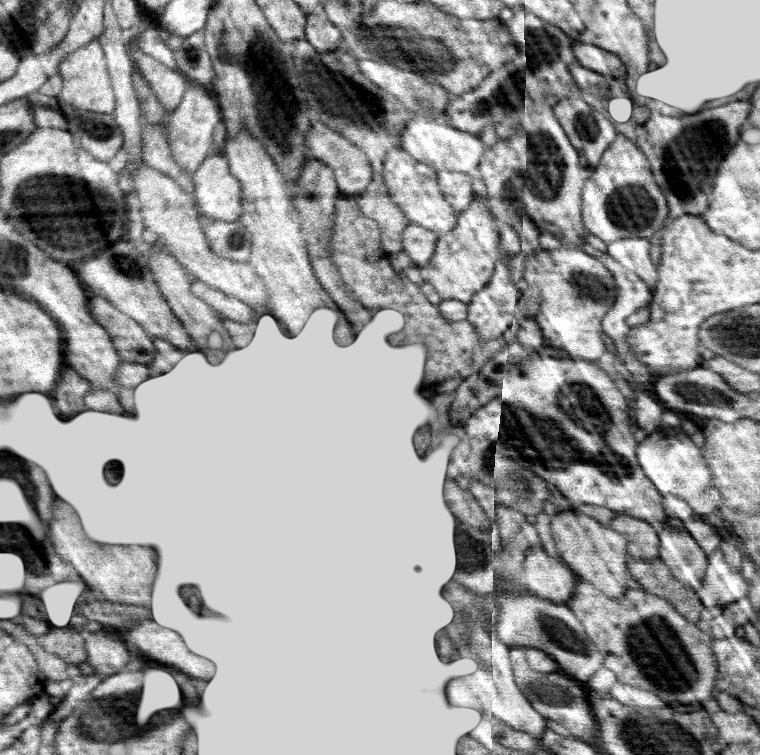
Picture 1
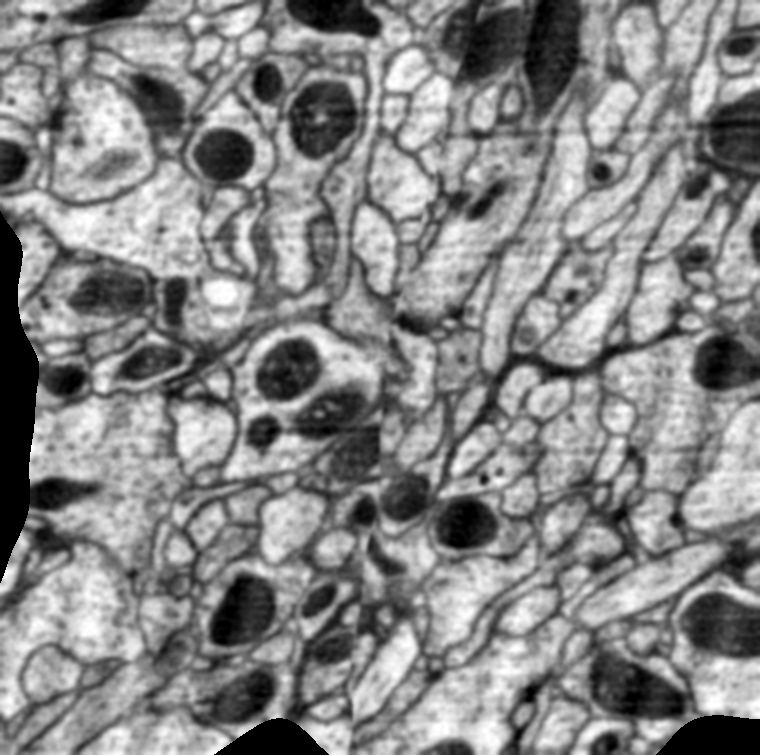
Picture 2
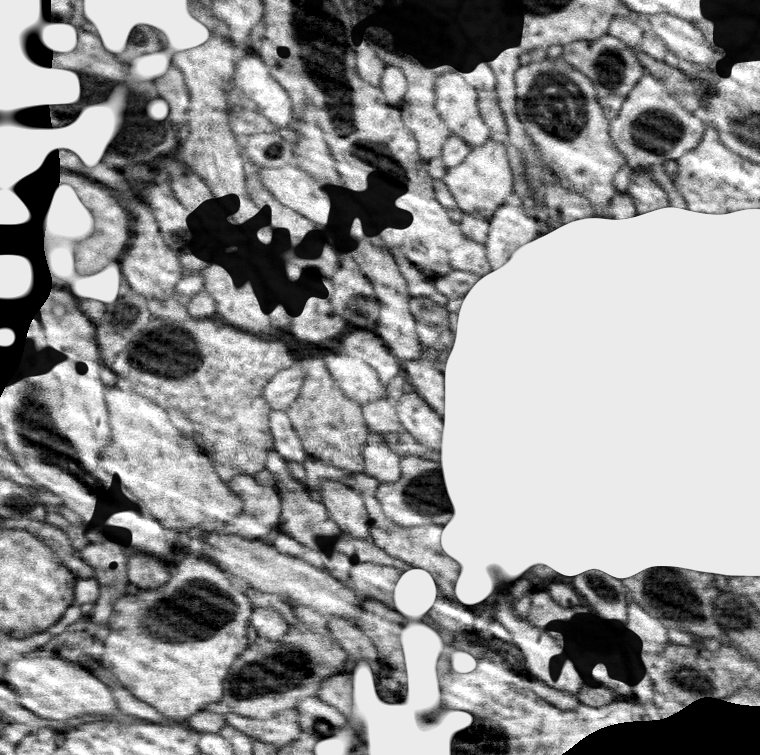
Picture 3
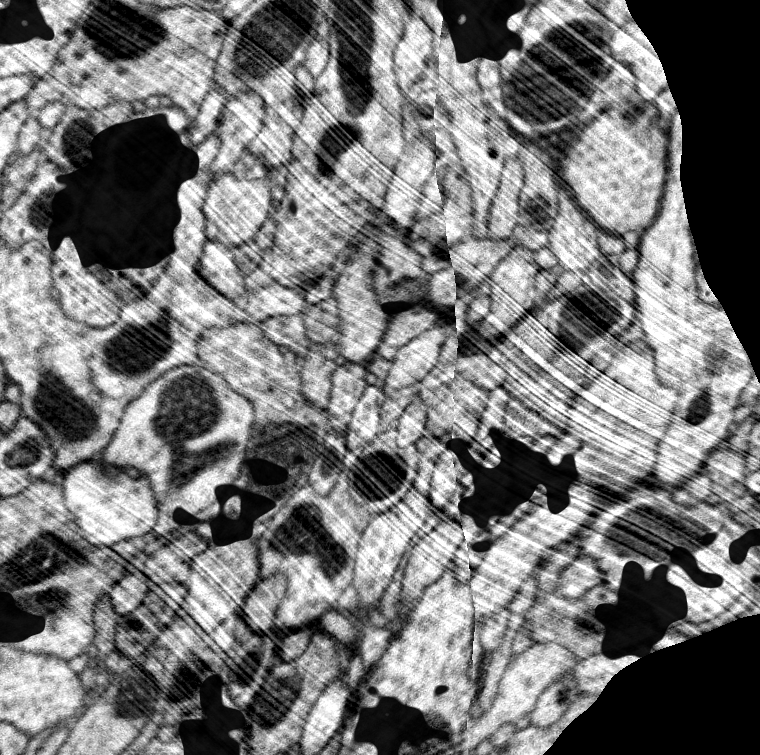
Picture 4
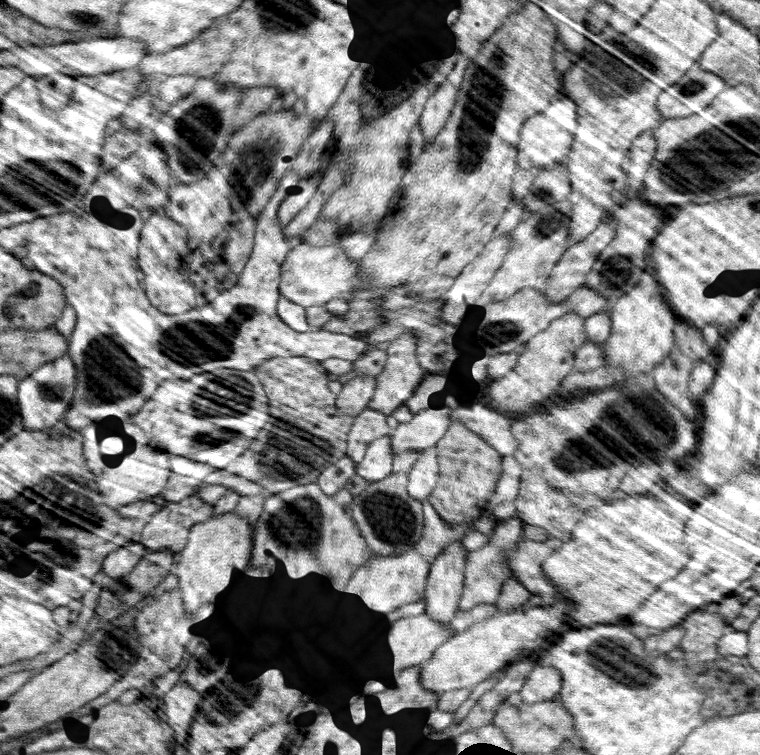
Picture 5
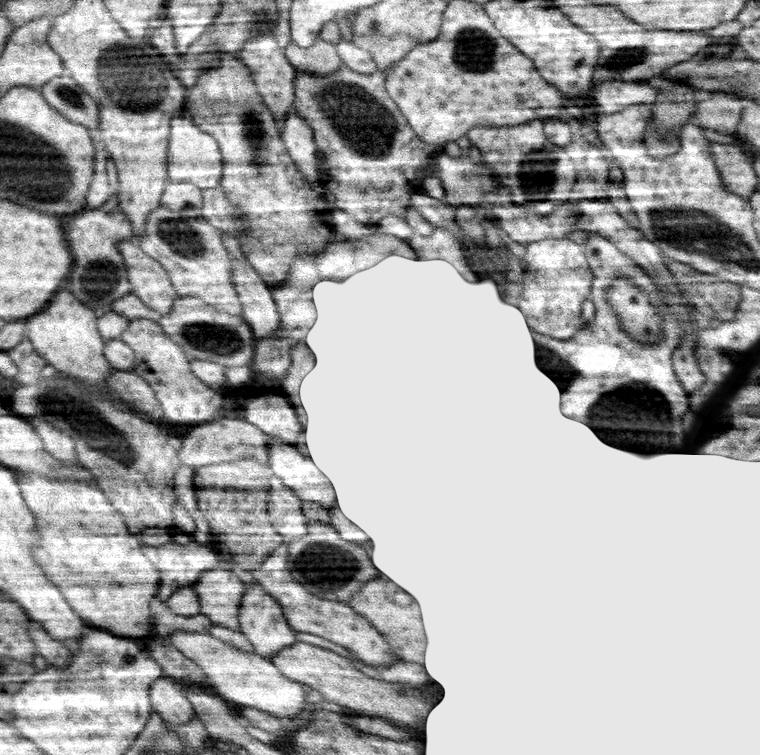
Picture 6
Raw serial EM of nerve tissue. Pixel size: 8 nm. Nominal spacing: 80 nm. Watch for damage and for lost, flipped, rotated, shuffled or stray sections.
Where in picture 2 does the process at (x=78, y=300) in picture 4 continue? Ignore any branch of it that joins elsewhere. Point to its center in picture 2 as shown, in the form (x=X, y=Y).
(x=218, y=256)

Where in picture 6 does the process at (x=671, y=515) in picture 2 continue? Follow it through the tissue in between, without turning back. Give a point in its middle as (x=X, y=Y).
(x=181, y=565)

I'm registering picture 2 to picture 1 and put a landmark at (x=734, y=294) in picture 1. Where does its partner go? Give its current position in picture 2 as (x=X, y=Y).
(x=122, y=245)

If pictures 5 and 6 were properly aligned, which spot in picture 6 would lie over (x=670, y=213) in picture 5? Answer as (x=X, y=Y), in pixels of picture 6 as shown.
(x=54, y=224)

